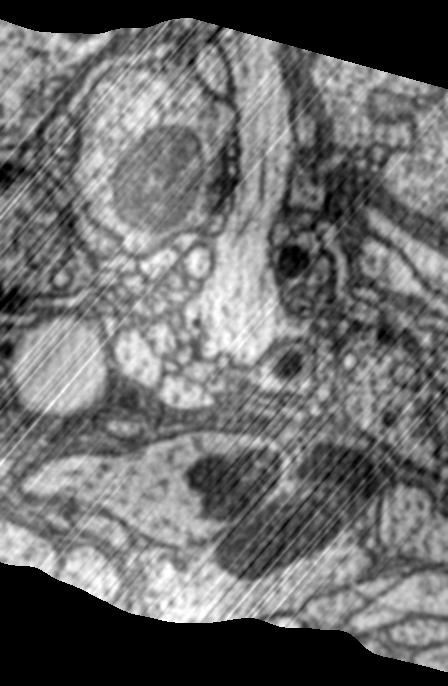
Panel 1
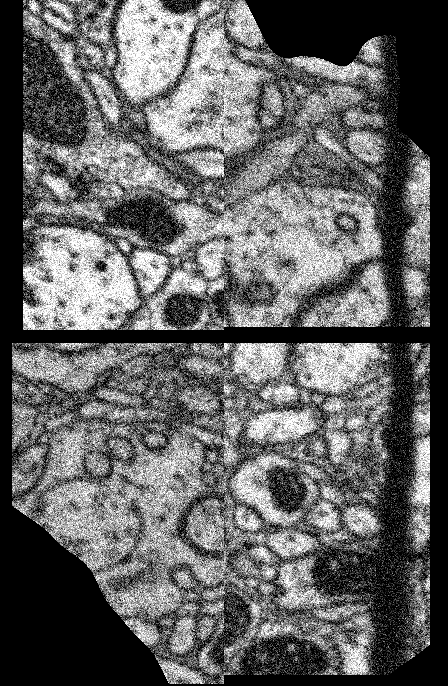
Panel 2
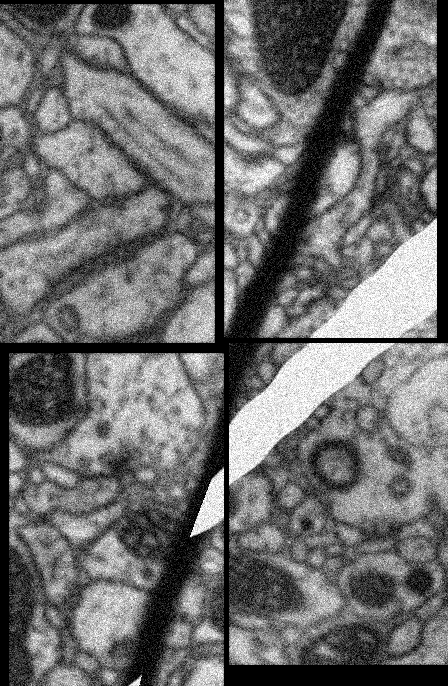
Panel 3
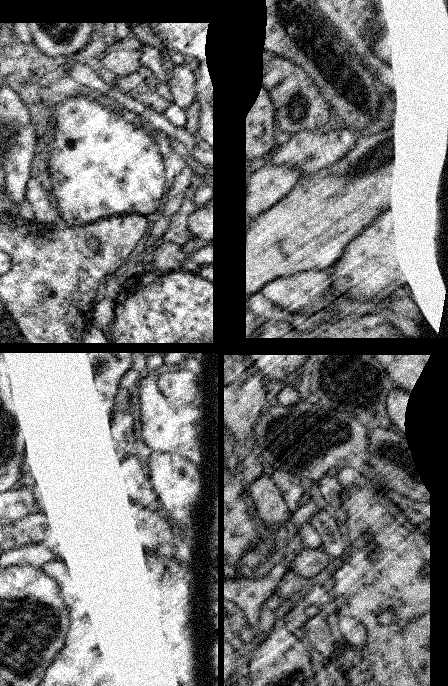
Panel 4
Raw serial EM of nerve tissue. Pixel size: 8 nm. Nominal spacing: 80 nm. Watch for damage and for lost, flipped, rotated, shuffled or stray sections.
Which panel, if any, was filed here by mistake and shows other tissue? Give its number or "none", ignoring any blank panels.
1

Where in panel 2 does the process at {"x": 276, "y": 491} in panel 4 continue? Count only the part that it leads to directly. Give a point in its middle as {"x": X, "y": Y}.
{"x": 267, "y": 482}

